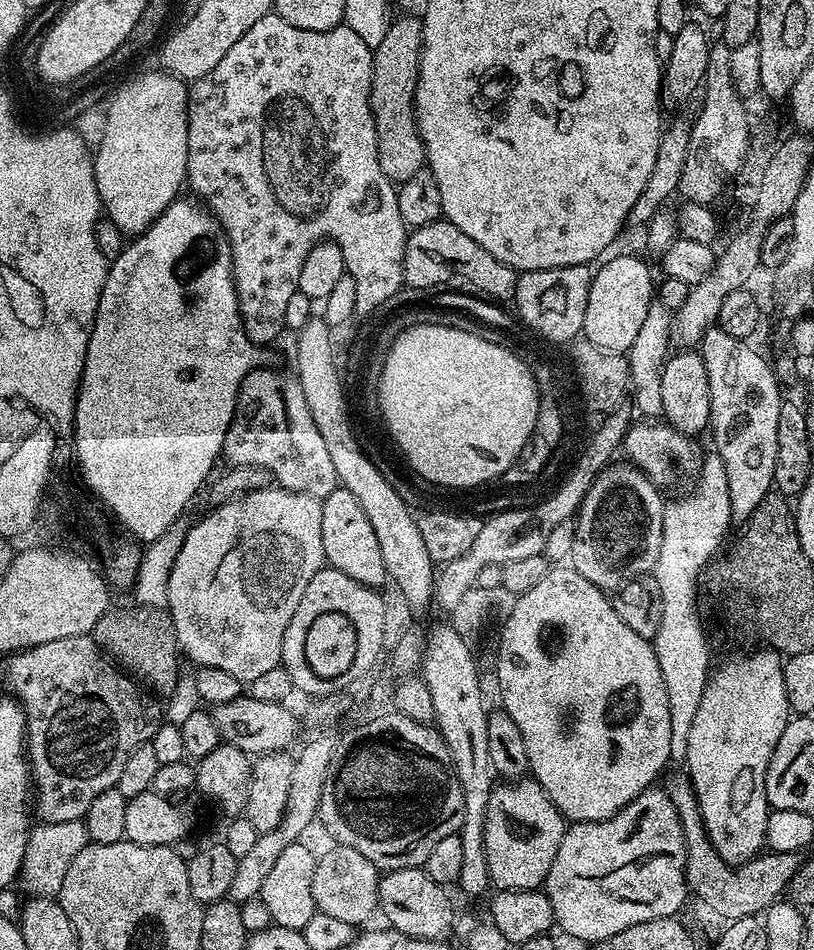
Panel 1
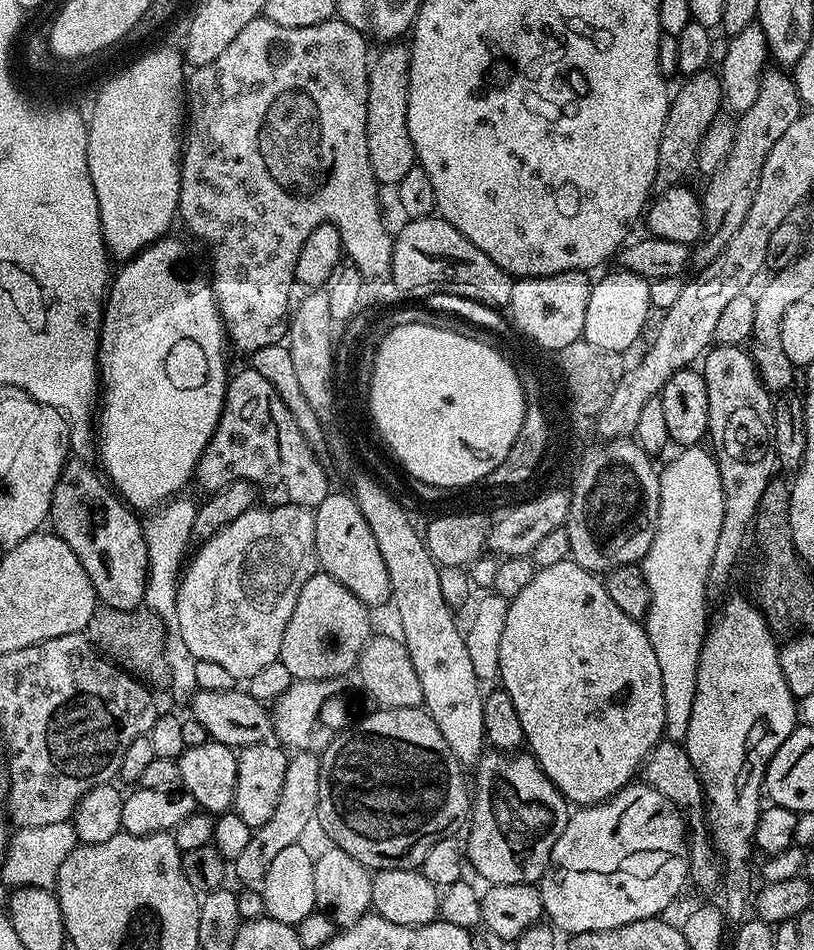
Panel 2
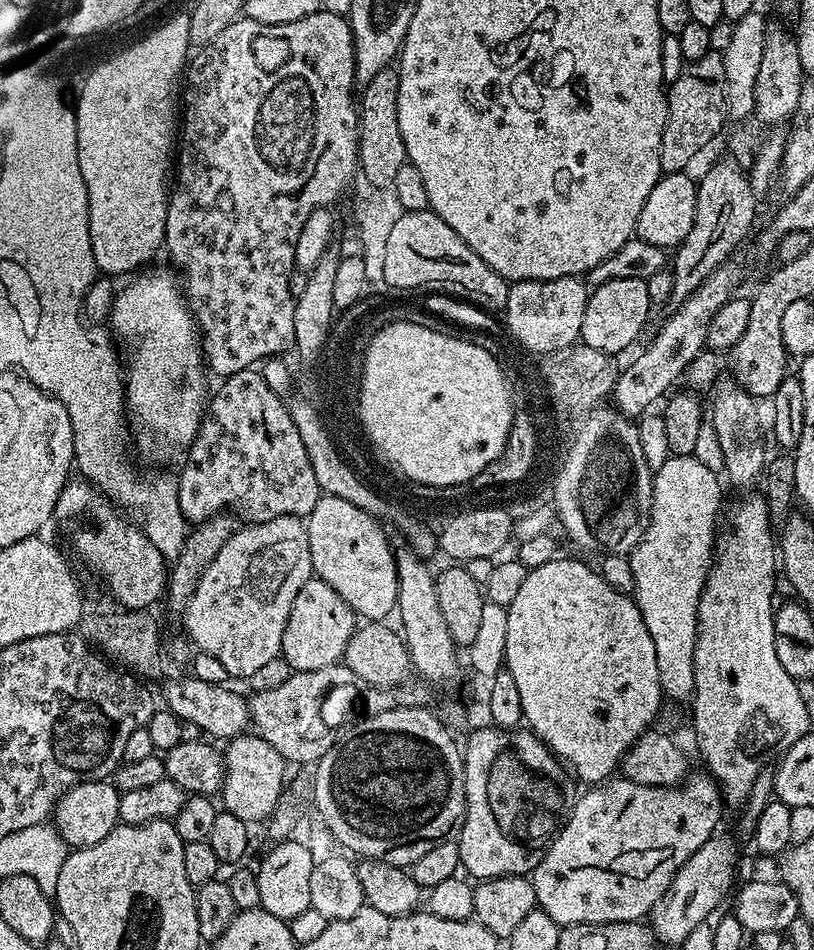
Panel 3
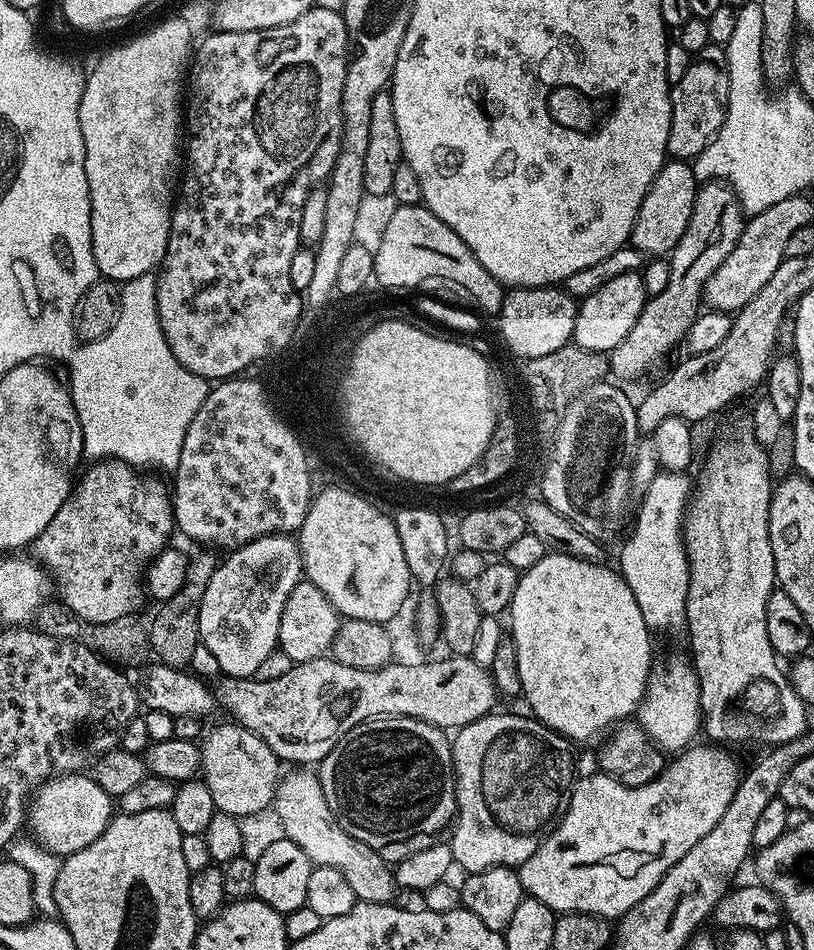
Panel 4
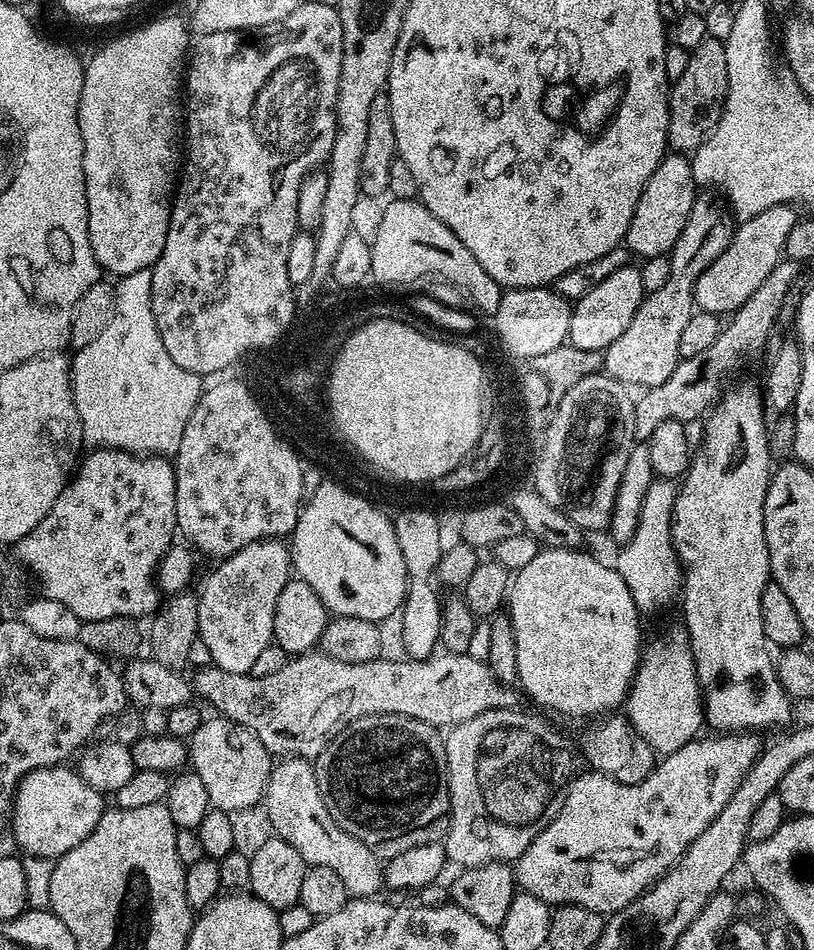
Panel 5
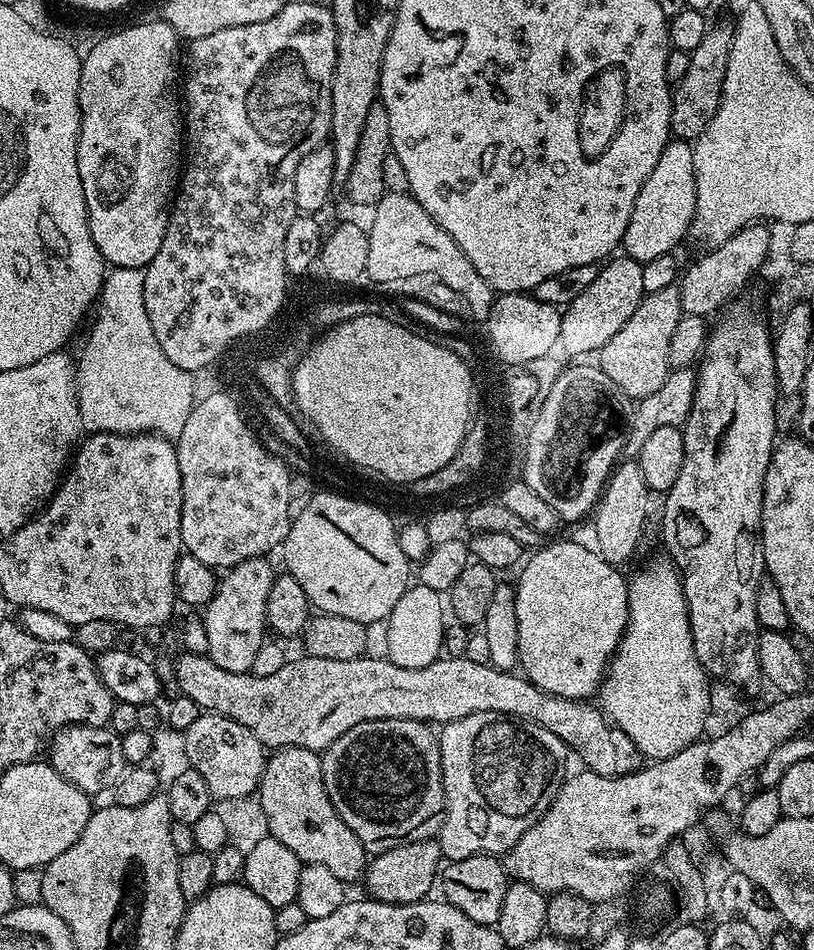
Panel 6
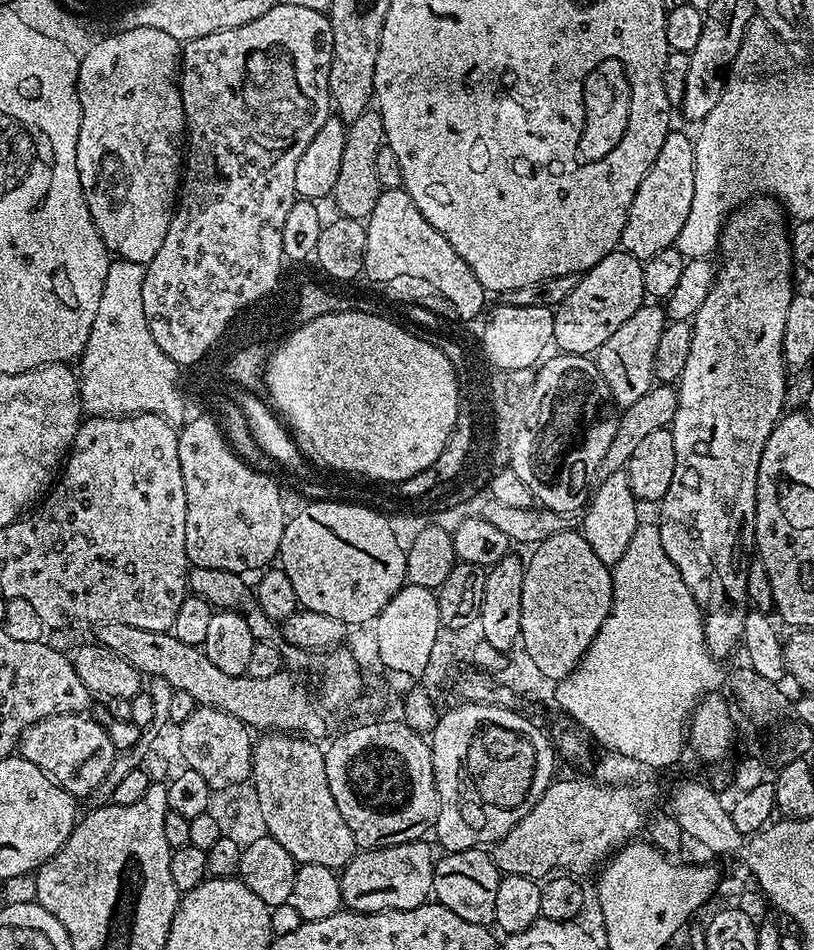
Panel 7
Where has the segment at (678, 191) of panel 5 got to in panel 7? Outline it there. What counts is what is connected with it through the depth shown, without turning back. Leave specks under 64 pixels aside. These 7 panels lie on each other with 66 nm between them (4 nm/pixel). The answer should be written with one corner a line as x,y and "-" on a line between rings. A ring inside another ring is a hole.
670,130
654,166
642,178
634,202
630,202
630,214
626,214
626,226
622,226
620,248
641,262
654,258
654,254
673,247
687,215
690,201
694,198
694,150
696,145
691,135

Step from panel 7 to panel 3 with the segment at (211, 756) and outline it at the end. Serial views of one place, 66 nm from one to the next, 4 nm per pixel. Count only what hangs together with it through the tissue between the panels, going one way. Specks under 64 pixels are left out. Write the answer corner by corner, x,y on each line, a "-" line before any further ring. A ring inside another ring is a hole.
245,734
227,741
223,749
224,757
224,796
223,811
242,818
249,826
267,821
275,810
278,800
286,789
284,768
286,762
270,742
266,742
259,734

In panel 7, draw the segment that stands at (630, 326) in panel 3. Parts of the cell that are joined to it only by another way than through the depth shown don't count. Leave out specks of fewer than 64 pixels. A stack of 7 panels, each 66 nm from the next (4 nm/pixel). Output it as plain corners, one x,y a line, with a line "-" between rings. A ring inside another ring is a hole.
617,250
606,254
602,262
595,264
588,272
580,276
578,286
555,308
554,334
552,339
561,353
572,352
575,356
588,356
646,303
646,293
642,286
643,263
630,253

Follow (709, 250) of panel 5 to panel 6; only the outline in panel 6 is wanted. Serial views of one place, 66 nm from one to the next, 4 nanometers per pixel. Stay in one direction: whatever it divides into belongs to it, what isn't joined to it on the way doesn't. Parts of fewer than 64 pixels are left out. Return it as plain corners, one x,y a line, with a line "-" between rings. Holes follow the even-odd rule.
676,284
666,286
666,290
647,293
638,310
626,318
626,326
600,348
598,366
608,375
610,382
614,382
617,392
638,401
646,398
646,394
654,394
654,390
666,382
670,371
670,338
674,338
674,329
678,327
681,315
680,289

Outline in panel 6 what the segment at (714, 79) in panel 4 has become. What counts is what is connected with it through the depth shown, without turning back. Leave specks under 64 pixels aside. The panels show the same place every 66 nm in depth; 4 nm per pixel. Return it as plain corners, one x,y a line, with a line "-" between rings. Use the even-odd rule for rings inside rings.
713,23
702,42
698,42
698,46
694,46
694,50
688,53
690,67
680,80
675,81
672,88
673,137
692,142
704,133
706,126
710,126
710,118
714,118
722,98
726,66
730,62
732,34
733,29
729,25
727,28
724,24

